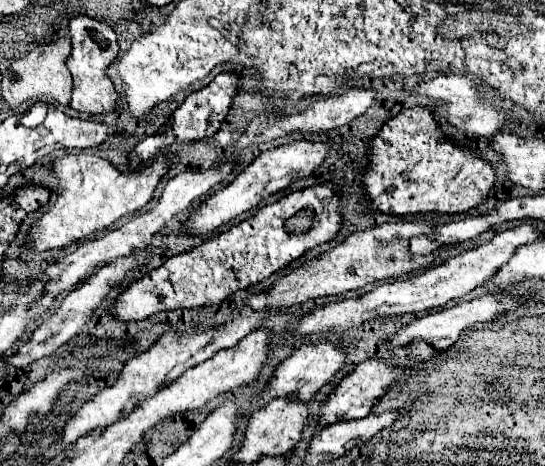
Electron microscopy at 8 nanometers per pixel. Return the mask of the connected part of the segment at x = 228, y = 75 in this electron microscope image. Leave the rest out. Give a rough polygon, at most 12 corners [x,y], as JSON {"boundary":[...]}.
{"boundary":[[221,72],[191,92],[167,124],[173,140],[215,134],[241,86]]}

